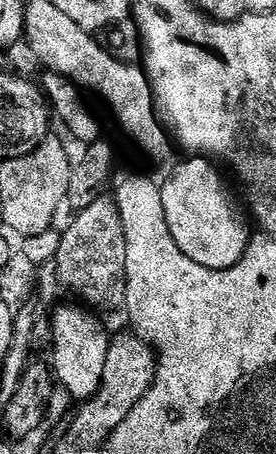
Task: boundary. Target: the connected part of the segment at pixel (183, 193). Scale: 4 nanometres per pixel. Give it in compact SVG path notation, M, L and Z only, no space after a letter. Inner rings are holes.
M189 155L184 159L186 161L175 166L173 174L161 185L167 227L175 243L179 243L179 251L183 251L187 259L195 259L195 263L212 269L235 267L235 263L243 259L249 247L250 218L244 208L241 210L237 206L236 199L229 194L229 189L217 170L220 168L210 158Z

